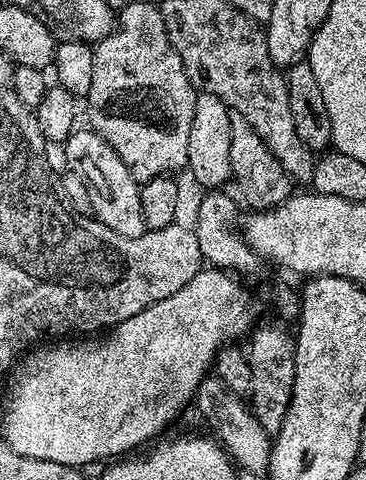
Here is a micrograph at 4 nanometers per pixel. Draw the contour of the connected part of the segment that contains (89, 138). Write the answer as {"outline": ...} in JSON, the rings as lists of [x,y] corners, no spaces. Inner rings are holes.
{"outline":[[[77,128],[63,143],[65,155],[68,156],[67,170],[80,178],[88,189],[92,205],[92,215],[98,218],[101,224],[113,228],[117,236],[136,238],[147,233],[145,215],[141,212],[140,183],[125,168],[121,156],[105,141],[97,131],[90,128]]]}

